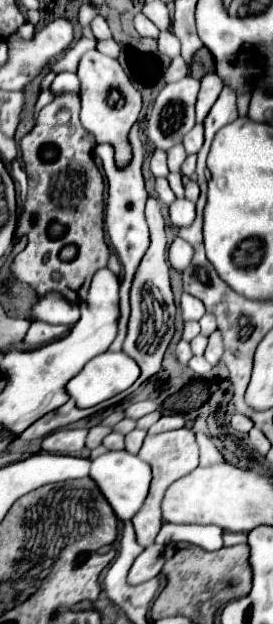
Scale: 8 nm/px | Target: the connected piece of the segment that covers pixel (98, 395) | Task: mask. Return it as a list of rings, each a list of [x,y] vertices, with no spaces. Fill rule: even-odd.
[[[107,350],[99,356],[95,356],[93,360],[89,360],[83,366],[83,370],[75,378],[69,380],[67,392],[77,402],[79,408],[91,408],[91,406],[127,390],[137,378],[139,378],[139,366],[131,356],[127,356],[125,352],[109,352]]]

